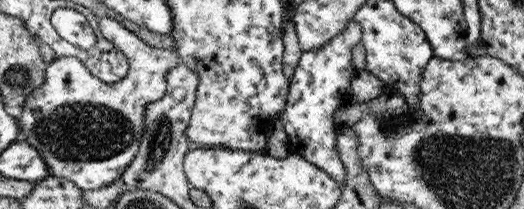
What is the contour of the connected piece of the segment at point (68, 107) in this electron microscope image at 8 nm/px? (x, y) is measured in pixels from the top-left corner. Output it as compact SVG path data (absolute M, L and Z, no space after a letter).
M111 17L99 18L99 27L108 42L112 42L126 57L129 65L124 79L116 83L104 83L76 57L56 58L45 69L45 80L26 98L21 114L16 116L21 129L21 140L31 145L46 162L54 177L69 179L81 190L95 190L122 179L125 167L134 159L143 134L143 113L146 104L162 99L167 88L169 69L181 63L172 49L152 47L134 33L125 29Z

